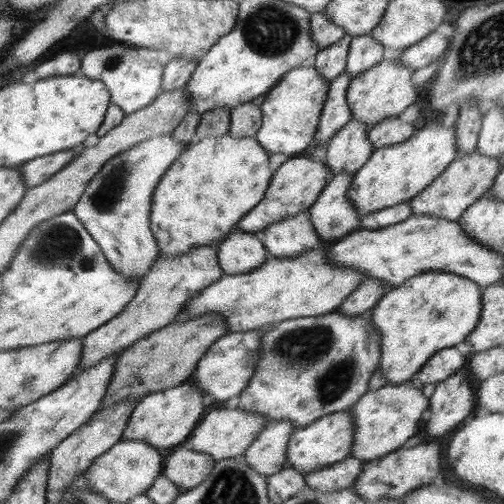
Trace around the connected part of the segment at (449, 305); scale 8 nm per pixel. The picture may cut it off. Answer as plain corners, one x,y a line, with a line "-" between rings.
427,270
388,292
384,292
384,285
377,278
364,278
337,310
346,316
358,316
372,308
371,323
381,336
379,367
389,385
410,381
435,352
466,341
480,320
482,287
465,276

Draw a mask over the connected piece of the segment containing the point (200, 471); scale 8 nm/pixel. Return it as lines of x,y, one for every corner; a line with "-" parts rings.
181,445
166,453
162,474
181,490
190,490
202,484
215,465
205,452
196,452

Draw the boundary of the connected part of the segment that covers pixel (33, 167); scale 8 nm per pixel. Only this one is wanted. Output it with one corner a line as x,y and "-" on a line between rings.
70,151
56,152
33,158
28,162
22,163
18,167
22,181
27,188
39,186
49,180
56,172
59,172
70,162
75,156
75,153

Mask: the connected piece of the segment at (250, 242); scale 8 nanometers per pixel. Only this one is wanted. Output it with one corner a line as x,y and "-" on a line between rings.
232,230
218,248
217,257
224,275
248,273
270,257
260,235
242,230

